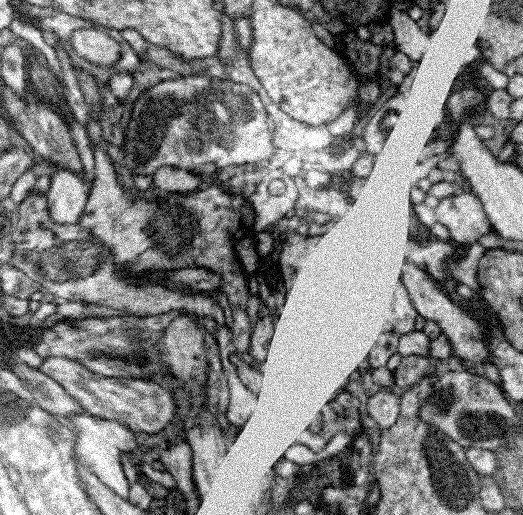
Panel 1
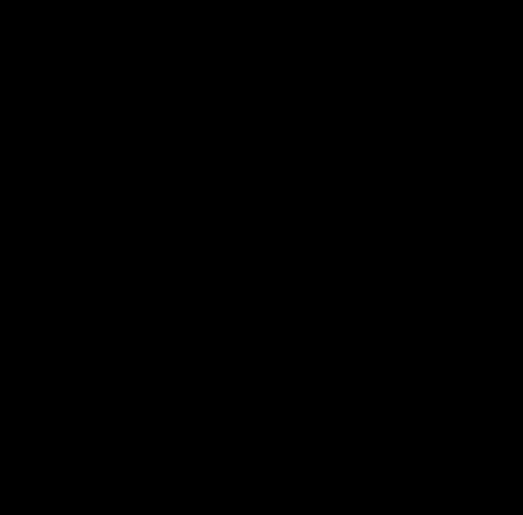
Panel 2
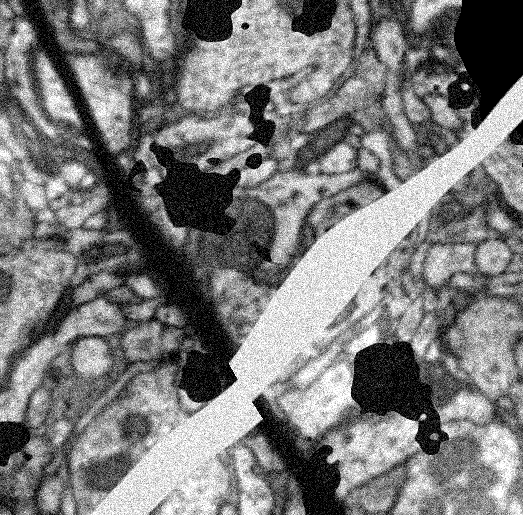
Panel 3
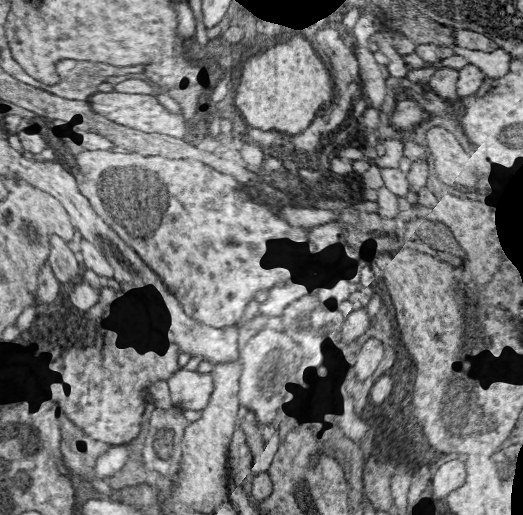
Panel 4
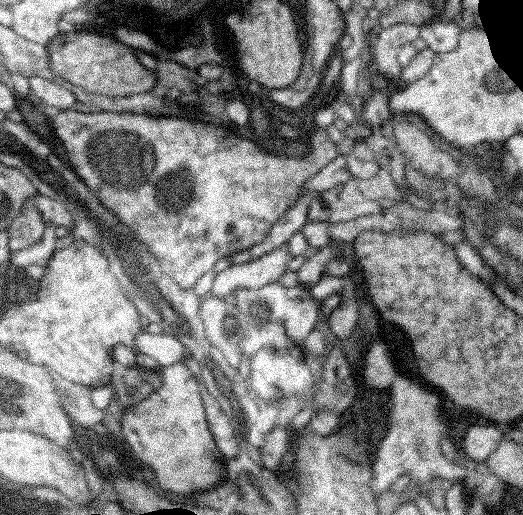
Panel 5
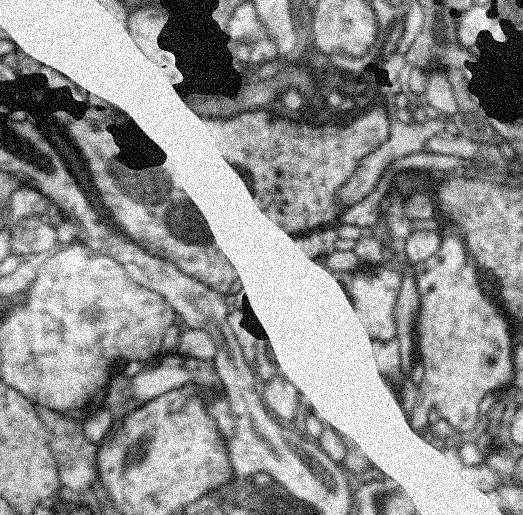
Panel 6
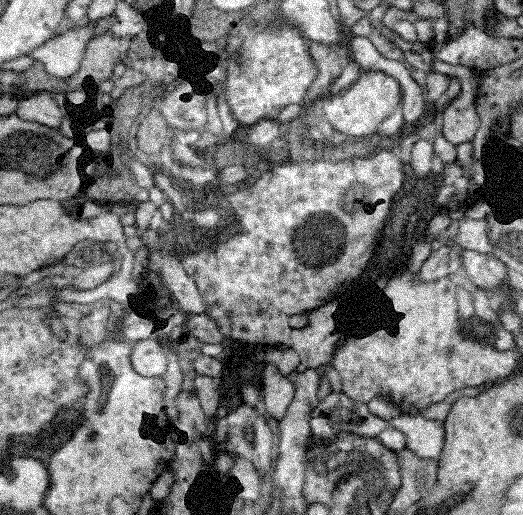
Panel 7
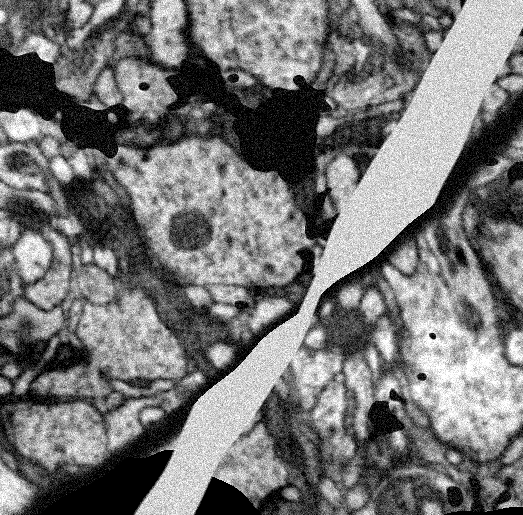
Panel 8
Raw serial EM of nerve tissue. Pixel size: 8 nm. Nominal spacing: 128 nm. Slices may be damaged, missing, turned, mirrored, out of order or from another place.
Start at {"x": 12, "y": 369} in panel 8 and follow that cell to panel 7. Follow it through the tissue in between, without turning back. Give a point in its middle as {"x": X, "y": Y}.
{"x": 510, "y": 321}

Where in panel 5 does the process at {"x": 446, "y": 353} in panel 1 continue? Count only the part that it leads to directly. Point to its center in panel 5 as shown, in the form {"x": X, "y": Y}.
{"x": 319, "y": 233}

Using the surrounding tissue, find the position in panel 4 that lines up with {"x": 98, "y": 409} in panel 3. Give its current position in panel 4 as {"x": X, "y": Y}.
{"x": 332, "y": 452}

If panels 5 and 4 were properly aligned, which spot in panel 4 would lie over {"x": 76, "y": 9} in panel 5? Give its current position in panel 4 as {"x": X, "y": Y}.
{"x": 121, "y": 72}

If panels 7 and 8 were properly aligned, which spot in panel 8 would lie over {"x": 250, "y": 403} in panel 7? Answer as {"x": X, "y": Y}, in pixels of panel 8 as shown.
{"x": 325, "y": 327}

